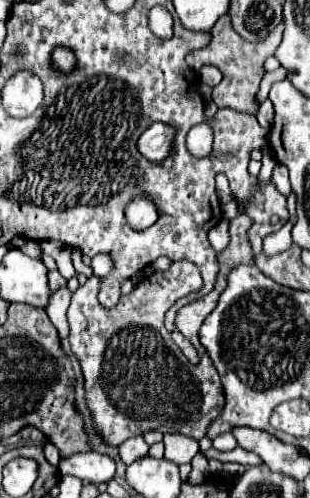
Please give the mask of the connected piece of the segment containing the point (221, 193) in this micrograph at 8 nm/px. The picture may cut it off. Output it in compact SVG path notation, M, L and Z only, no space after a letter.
M216 174L216 194L218 194L218 198L220 198L222 204L226 204L226 202L232 200L232 192L228 188L226 174Z

